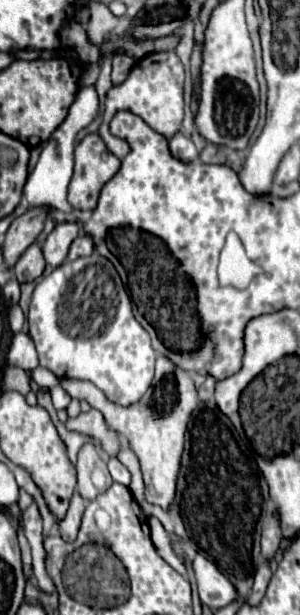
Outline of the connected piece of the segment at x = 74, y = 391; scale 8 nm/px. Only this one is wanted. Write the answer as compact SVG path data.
M160 356L156 360L156 376L154 376L152 388L144 394L144 398L140 402L126 406L126 408L108 402L104 392L98 390L92 382L64 378L60 382L60 386L68 392L70 398L86 400L92 408L100 410L106 418L106 424L112 430L120 432L120 436L128 438L130 448L136 452L136 456L140 460L144 486L146 486L146 500L150 504L162 506L166 510L176 492L176 476L180 470L180 456L182 456L182 448L184 448L186 424L188 424L190 412L198 404L196 386L194 386L194 380L190 378L190 374L178 370L170 358Z

